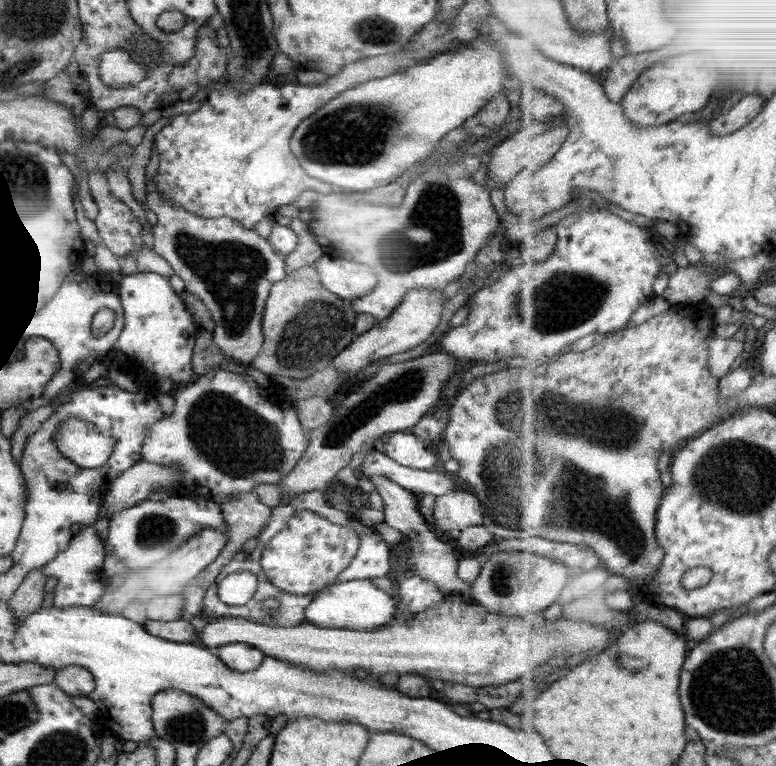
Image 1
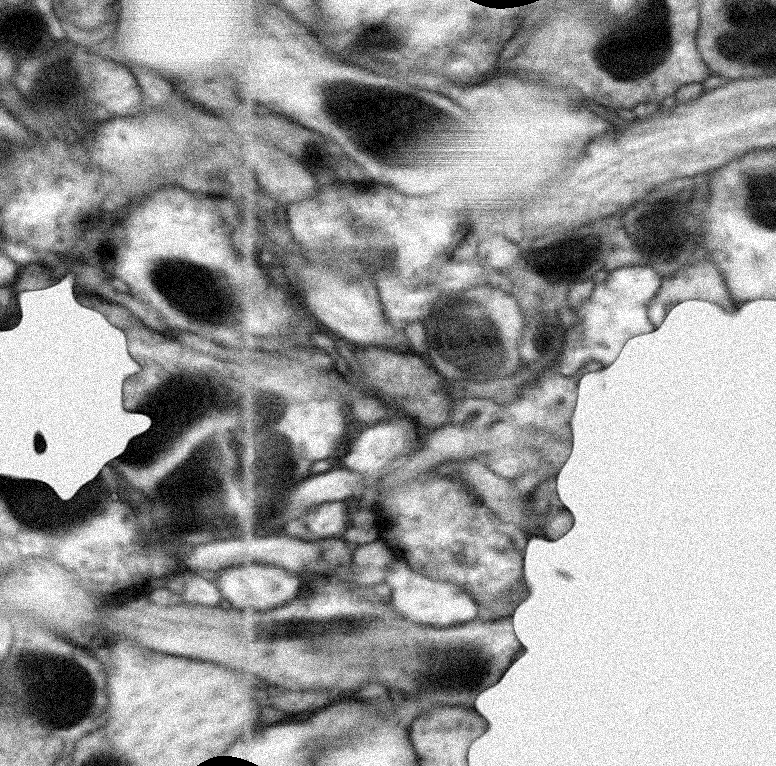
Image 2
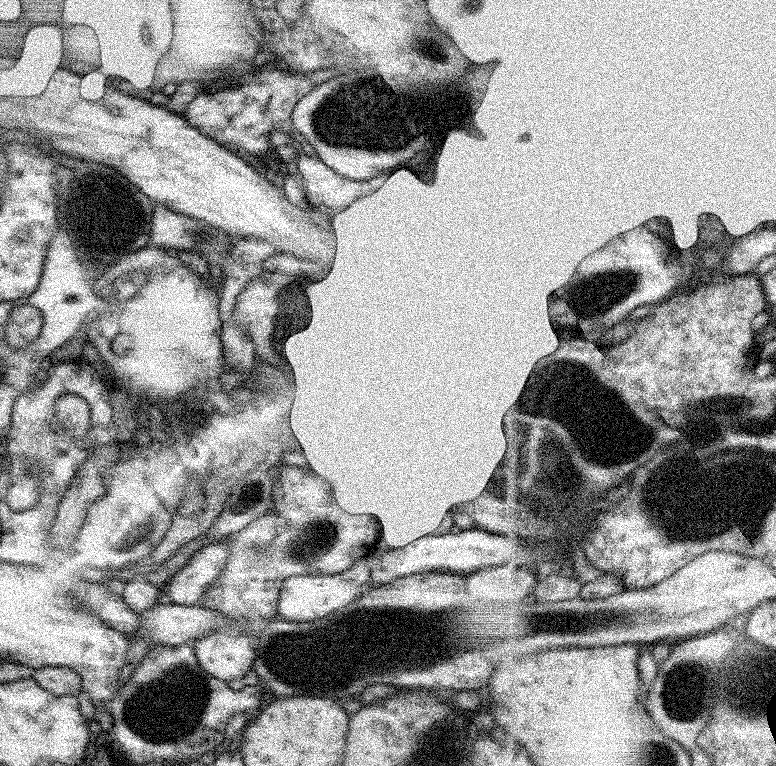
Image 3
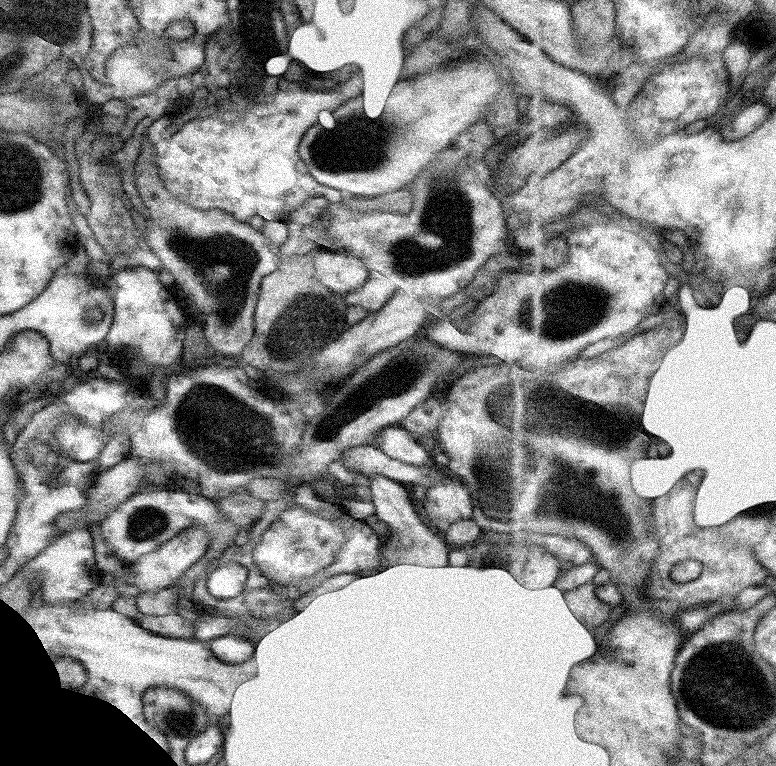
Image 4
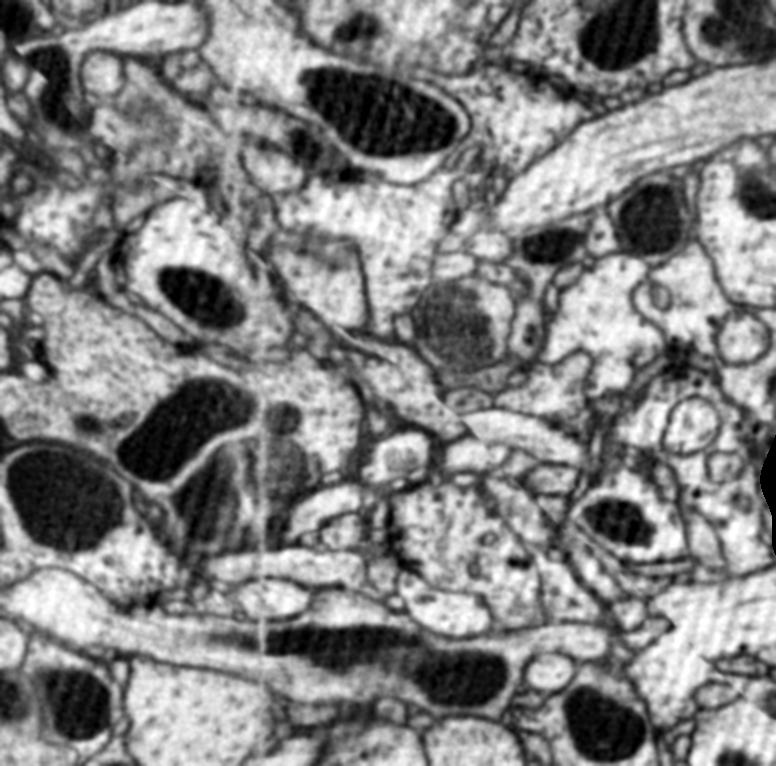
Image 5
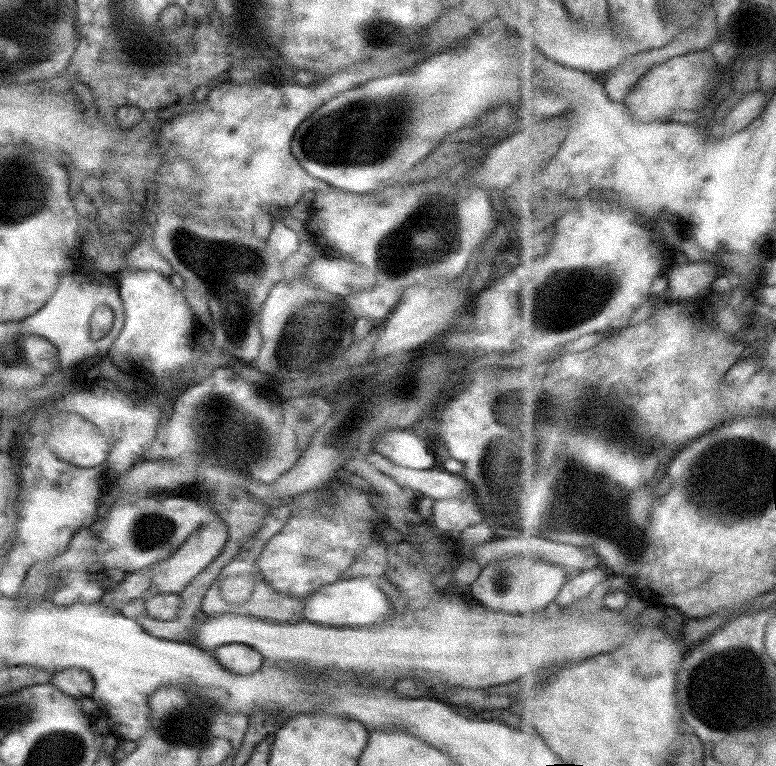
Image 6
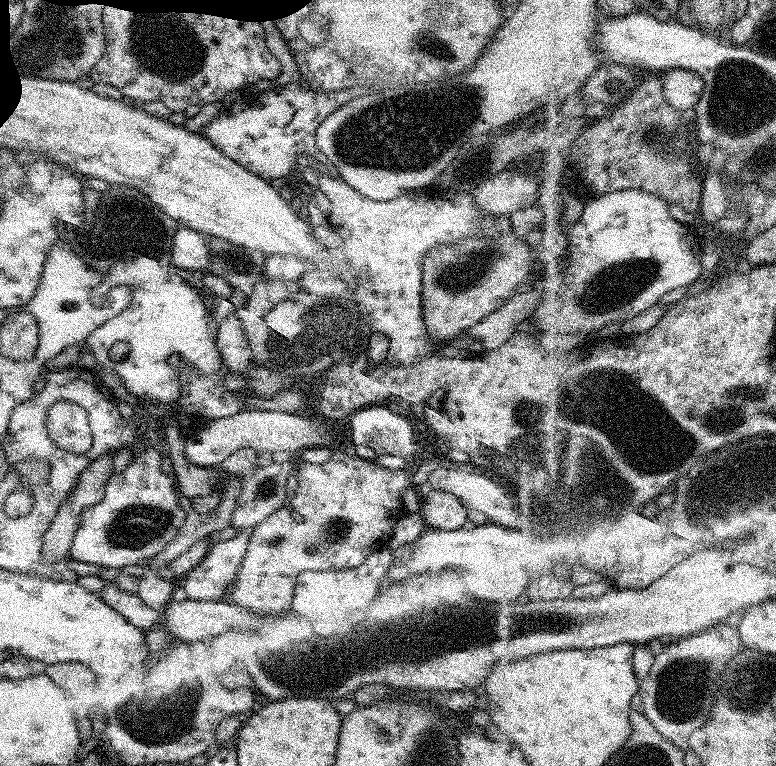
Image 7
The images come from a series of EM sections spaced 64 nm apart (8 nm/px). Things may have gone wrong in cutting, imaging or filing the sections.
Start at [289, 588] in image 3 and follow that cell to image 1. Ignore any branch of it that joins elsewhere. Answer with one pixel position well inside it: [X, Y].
[356, 604]

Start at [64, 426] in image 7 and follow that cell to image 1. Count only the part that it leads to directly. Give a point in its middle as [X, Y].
[77, 443]

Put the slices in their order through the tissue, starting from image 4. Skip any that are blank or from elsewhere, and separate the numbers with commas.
4, 1, 6, 2, 5, 7, 3

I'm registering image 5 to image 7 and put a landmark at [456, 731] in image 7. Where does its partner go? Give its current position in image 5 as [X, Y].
[309, 747]

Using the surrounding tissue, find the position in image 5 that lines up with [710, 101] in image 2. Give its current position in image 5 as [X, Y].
[696, 89]

